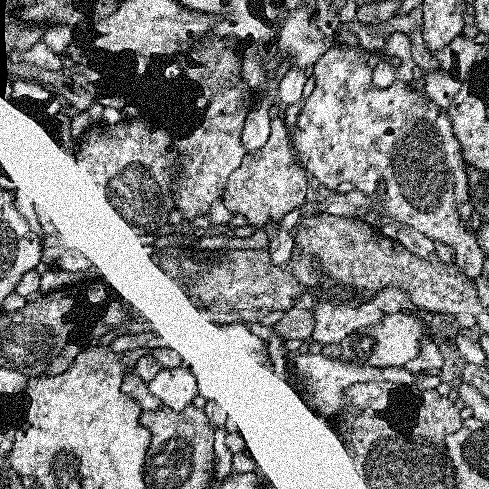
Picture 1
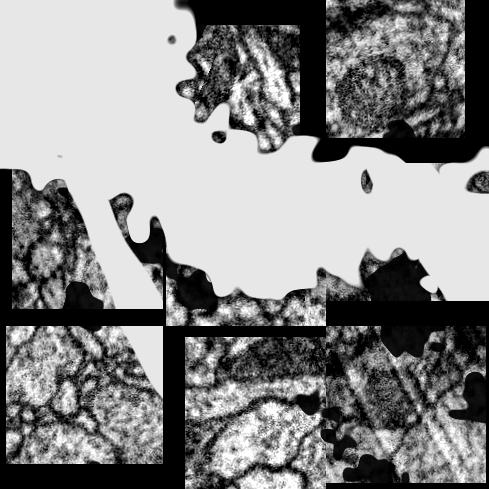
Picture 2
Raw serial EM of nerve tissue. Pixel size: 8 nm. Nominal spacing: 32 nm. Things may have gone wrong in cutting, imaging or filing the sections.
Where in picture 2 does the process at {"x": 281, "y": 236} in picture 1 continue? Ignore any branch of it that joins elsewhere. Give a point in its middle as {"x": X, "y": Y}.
{"x": 65, "y": 401}

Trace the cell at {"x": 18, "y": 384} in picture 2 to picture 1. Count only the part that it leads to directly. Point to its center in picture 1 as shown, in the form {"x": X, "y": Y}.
{"x": 269, "y": 184}

